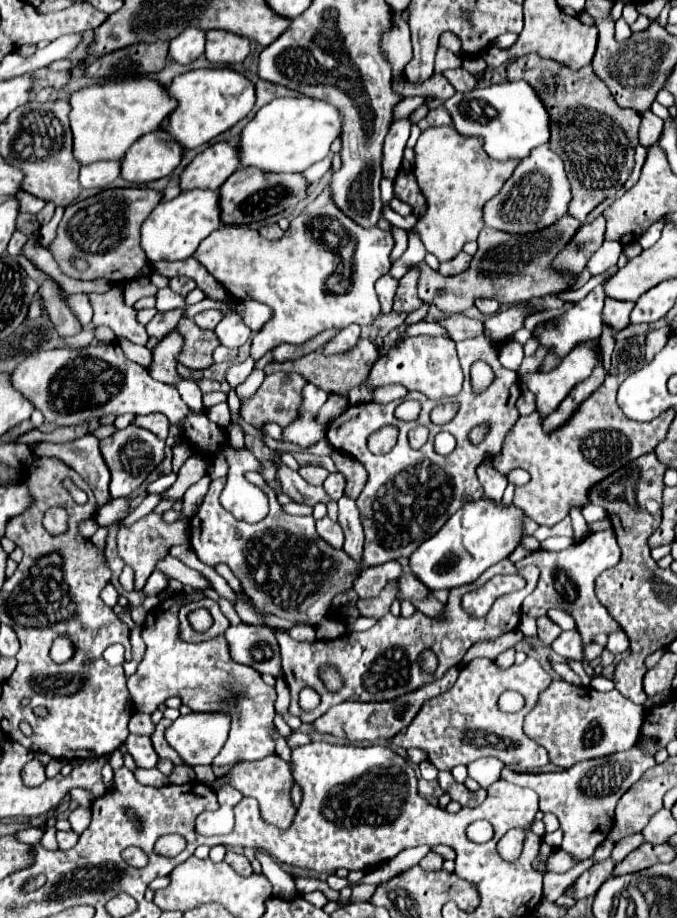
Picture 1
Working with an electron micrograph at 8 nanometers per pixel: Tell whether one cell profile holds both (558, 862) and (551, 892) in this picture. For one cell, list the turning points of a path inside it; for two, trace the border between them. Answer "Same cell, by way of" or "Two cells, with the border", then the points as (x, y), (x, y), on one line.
Two cells, with the border (547, 871), (551, 871), (554, 873), (566, 873), (572, 867), (574, 867), (576, 863)

